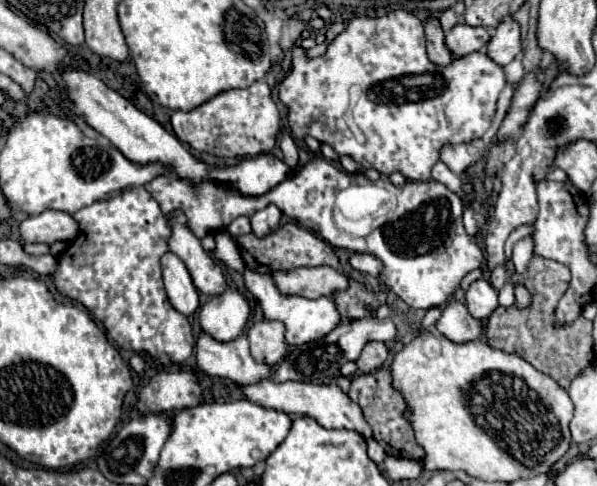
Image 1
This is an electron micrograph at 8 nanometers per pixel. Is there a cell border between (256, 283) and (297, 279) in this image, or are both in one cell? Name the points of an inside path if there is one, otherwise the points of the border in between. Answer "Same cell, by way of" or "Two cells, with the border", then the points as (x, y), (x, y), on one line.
Two cells, with the border (272, 274), (282, 294), (300, 295), (307, 299), (332, 296)

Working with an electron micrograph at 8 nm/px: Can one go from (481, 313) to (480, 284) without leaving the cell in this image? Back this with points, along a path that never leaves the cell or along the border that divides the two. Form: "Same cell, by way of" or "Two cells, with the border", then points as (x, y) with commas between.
Same cell, by way of (486, 299)

